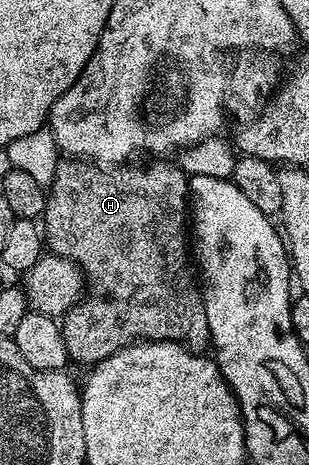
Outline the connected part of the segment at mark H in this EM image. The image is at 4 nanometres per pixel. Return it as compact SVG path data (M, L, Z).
M64 161L56 169L48 204L44 206L42 234L51 254L61 255L84 272L87 290L91 292L70 308L62 319L66 353L73 364L95 365L123 347L145 341L185 343L197 353L209 346L204 296L197 276L194 271L192 276L188 268L190 235L186 230L186 216L190 211L189 176L172 161L149 163L152 163L149 167L124 165L119 169L101 169L88 161Z

